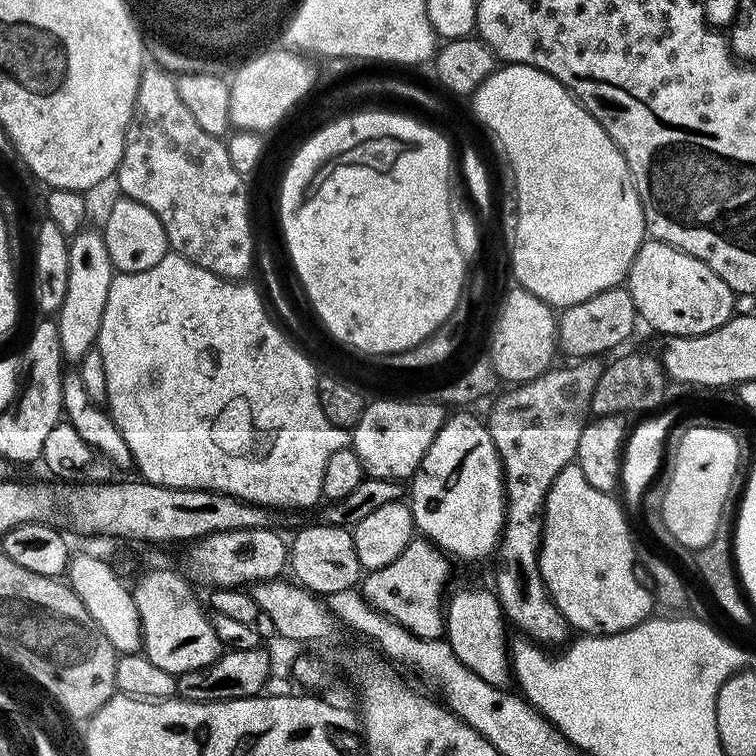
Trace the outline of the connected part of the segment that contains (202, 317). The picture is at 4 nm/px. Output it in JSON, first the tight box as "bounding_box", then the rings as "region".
{"bounding_box":[98,254,350,510],"region":[[[169,254],[162,258],[162,262],[158,262],[158,266],[150,266],[150,270],[142,270],[141,272],[122,272],[112,277],[112,285],[110,286],[110,298],[106,298],[106,310],[102,314],[102,326],[100,327],[100,338],[98,347],[102,354],[102,362],[106,366],[106,390],[108,391],[107,411],[112,417],[113,424],[122,434],[122,438],[126,438],[126,446],[130,446],[130,454],[132,462],[137,472],[147,483],[157,484],[158,486],[170,486],[171,488],[201,488],[202,490],[210,490],[211,492],[221,492],[227,496],[236,496],[240,500],[244,500],[248,504],[257,504],[269,510],[277,510],[276,508],[312,508],[316,503],[321,503],[324,491],[322,490],[322,474],[326,470],[326,462],[330,458],[330,454],[334,454],[334,450],[342,450],[349,447],[350,436],[345,429],[336,428],[326,418],[326,414],[322,414],[322,402],[318,402],[318,371],[312,365],[313,357],[307,351],[301,350],[296,344],[289,347],[277,335],[278,326],[274,326],[269,309],[262,300],[256,299],[253,295],[252,282],[237,282],[235,280],[224,280],[220,276],[215,276],[210,270],[206,270],[202,266],[192,264],[186,258],[175,254]]]}

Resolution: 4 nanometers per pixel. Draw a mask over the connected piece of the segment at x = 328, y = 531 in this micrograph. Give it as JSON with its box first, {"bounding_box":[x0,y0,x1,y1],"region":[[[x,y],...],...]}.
{"bounding_box":[289,522,362,596],"region":[[[323,522],[302,529],[294,540],[291,540],[289,563],[291,572],[295,574],[293,577],[307,590],[319,596],[351,591],[362,576],[351,531]]]}

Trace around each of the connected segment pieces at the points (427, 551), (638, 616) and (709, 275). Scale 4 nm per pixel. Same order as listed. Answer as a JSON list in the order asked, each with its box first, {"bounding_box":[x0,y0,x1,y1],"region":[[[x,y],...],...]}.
[{"bounding_box":[363,538,449,640],"region":[[[413,538],[406,550],[394,558],[394,562],[371,569],[363,577],[364,601],[398,622],[401,628],[410,630],[410,634],[427,640],[439,640],[444,636],[444,603],[449,587],[448,563],[449,557],[432,541]]]},{"bounding_box":[540,462,652,636],"region":[[[573,462],[565,466],[562,474],[554,478],[554,486],[550,486],[550,494],[544,503],[544,533],[540,539],[540,573],[544,579],[544,584],[548,587],[548,592],[552,595],[558,611],[566,617],[569,625],[573,629],[577,628],[580,634],[603,634],[612,636],[615,632],[625,632],[634,626],[638,626],[642,621],[649,619],[652,612],[652,596],[640,585],[640,580],[636,577],[636,572],[632,569],[632,536],[628,533],[628,520],[624,517],[621,501],[605,499],[599,492],[593,492],[588,488],[590,482],[586,482],[586,474],[582,474],[580,465]]]},{"bounding_box":[626,238,737,338],"region":[[[648,238],[641,244],[628,271],[626,287],[630,298],[634,298],[637,317],[643,323],[645,320],[654,331],[661,332],[661,337],[664,338],[697,336],[698,334],[706,334],[710,330],[718,330],[718,326],[731,320],[737,311],[737,293],[733,292],[730,286],[726,286],[726,282],[722,282],[722,278],[718,278],[718,274],[714,274],[714,270],[710,270],[710,266],[706,266],[706,262],[698,262],[698,258],[694,258],[661,240]]]}]

